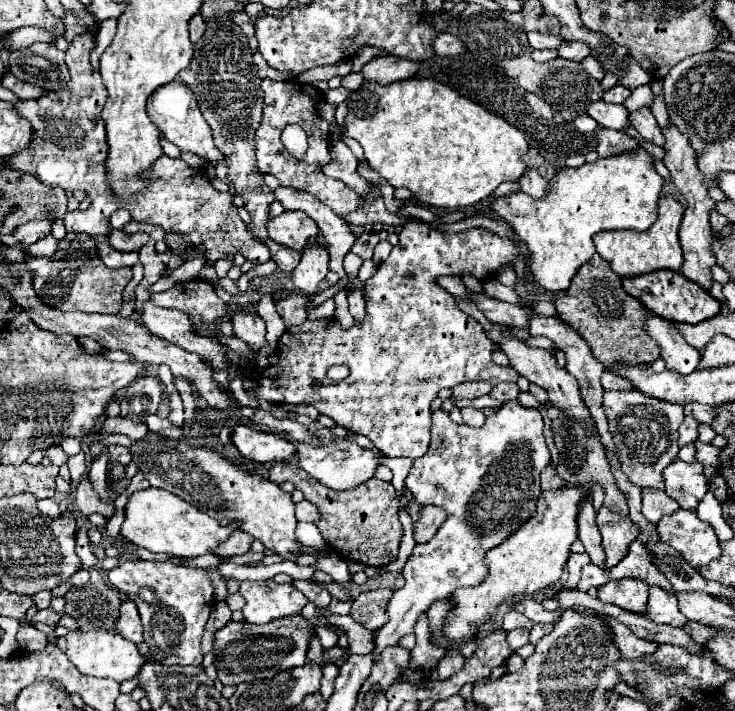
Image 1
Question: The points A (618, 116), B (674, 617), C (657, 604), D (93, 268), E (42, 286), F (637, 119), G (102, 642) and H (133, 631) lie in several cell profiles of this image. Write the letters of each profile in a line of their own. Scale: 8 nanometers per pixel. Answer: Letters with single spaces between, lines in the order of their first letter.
A
B C
D E
F
G
H

